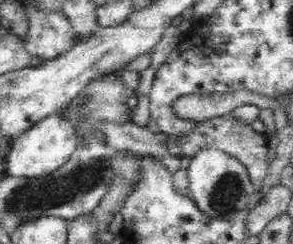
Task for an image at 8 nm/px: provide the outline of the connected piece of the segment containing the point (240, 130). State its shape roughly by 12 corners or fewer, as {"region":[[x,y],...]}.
{"region":[[223,115],[176,146],[186,157],[216,147],[246,164],[257,189],[268,167],[267,135]]}

